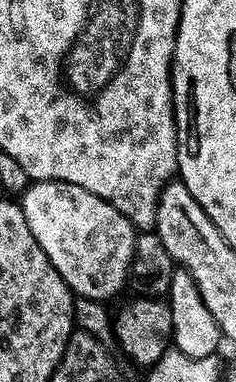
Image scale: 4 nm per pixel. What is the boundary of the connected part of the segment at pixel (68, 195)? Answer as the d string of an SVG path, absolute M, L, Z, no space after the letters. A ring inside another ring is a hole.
M31 181L21 194L21 208L33 239L37 239L41 251L49 255L49 263L53 263L56 271L63 276L72 294L103 303L107 301L106 297L113 296L122 285L128 284L137 230L109 203L73 183Z

